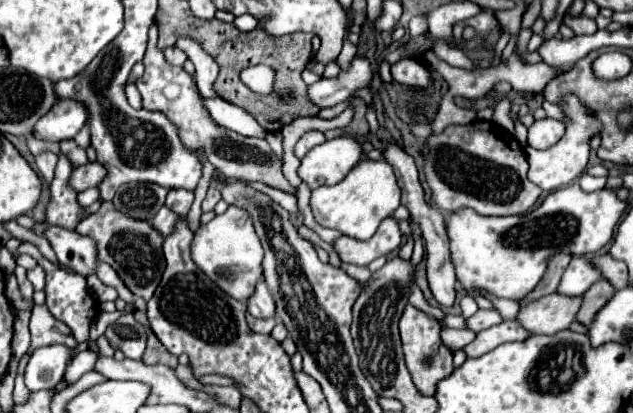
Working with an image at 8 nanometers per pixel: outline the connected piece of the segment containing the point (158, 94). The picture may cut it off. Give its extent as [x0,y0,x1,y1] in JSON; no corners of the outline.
[138,23,296,193]

